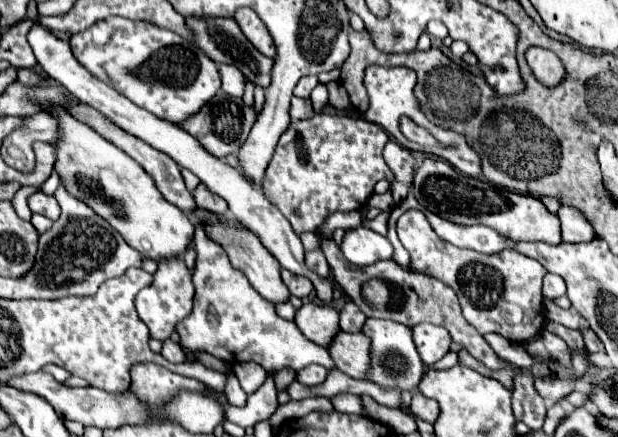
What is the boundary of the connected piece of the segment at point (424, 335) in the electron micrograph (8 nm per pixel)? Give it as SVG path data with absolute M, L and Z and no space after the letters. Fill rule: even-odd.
M435 324L413 326L413 340L415 340L415 346L417 346L421 360L427 366L441 360L451 348L451 338L447 336L447 330L439 328Z

